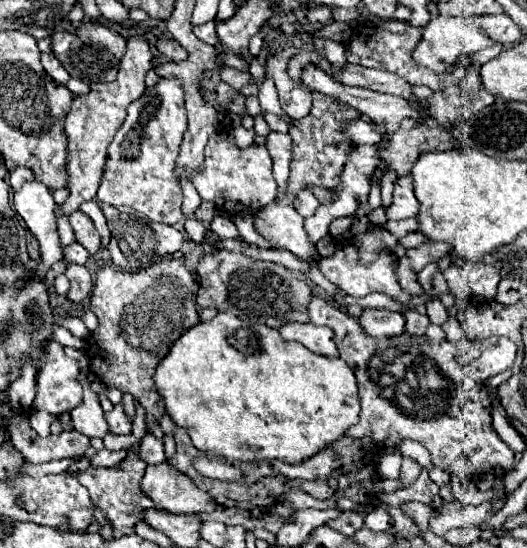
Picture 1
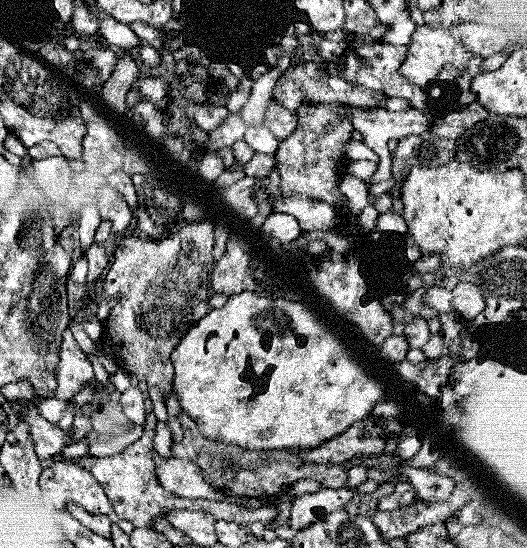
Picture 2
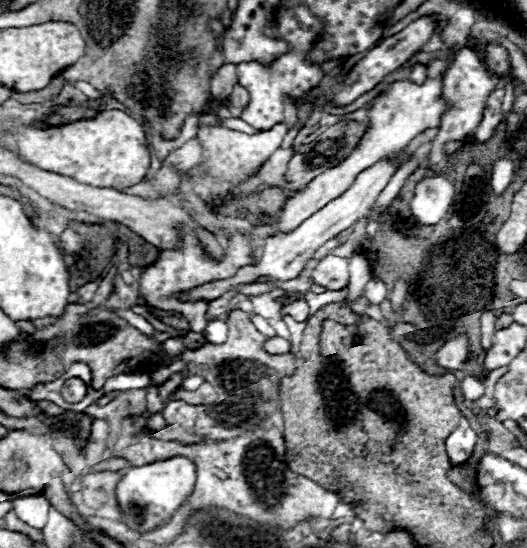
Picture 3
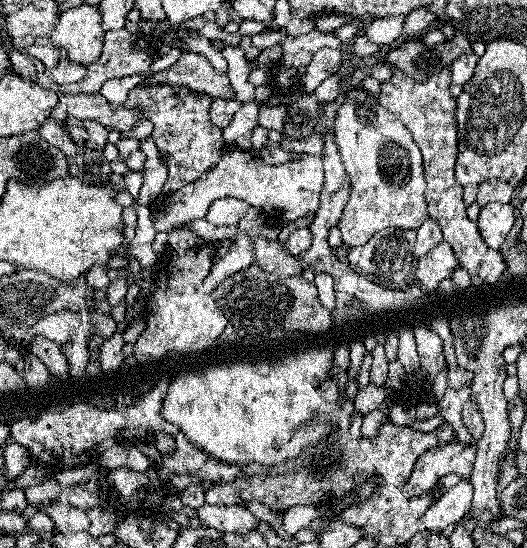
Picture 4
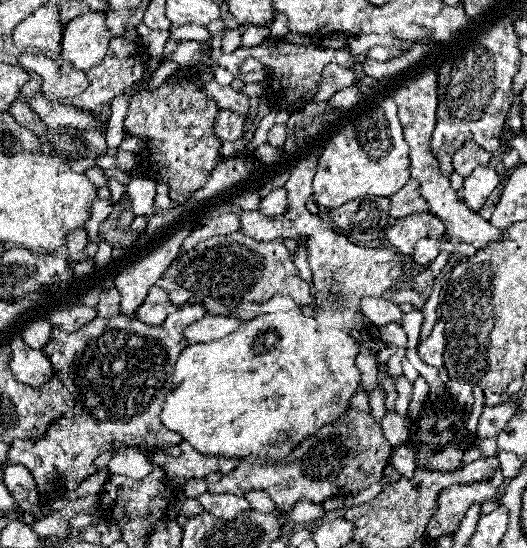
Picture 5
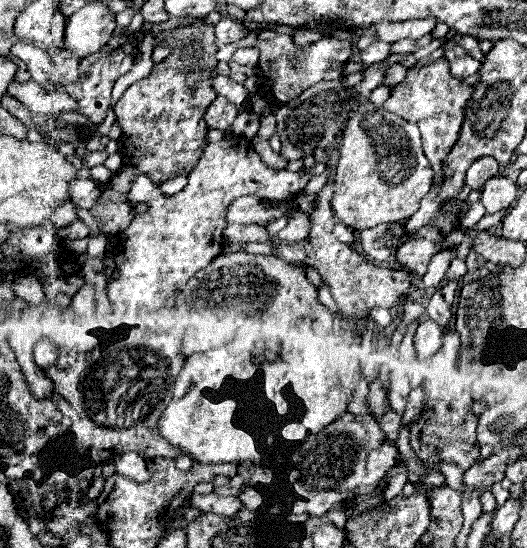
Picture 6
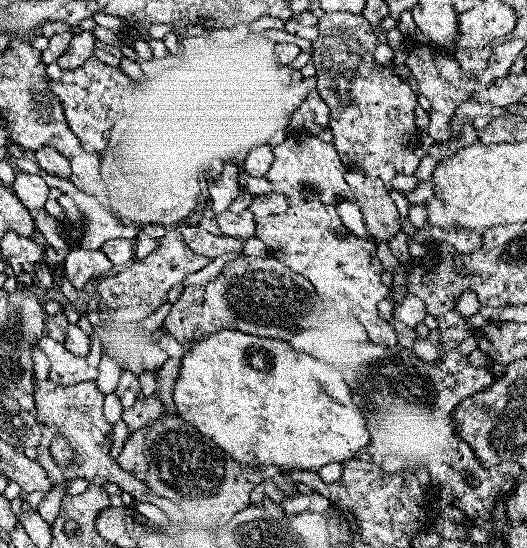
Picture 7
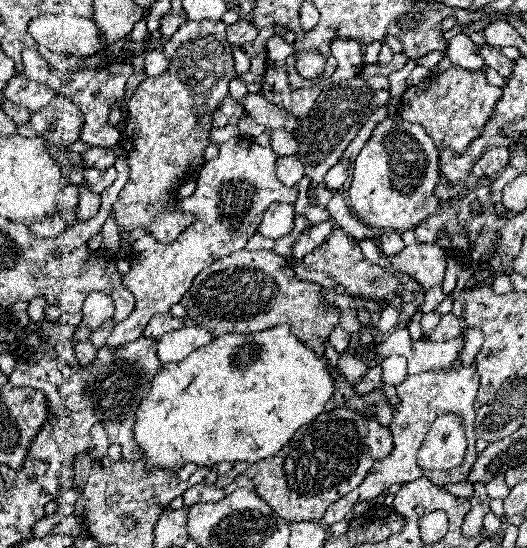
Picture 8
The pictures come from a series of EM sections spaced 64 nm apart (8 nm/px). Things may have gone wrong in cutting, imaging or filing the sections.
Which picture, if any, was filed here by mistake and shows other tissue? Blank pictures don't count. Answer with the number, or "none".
3

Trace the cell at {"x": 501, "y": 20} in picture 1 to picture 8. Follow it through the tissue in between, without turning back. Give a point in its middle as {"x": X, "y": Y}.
{"x": 80, "y": 36}

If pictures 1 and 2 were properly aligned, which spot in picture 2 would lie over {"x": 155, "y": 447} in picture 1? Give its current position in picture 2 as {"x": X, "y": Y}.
{"x": 163, "y": 437}

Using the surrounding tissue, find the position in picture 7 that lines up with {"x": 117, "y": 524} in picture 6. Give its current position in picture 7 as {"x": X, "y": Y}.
{"x": 402, "y": 528}

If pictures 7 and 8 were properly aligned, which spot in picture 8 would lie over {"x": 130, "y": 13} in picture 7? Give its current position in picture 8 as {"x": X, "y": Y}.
{"x": 414, "y": 18}

